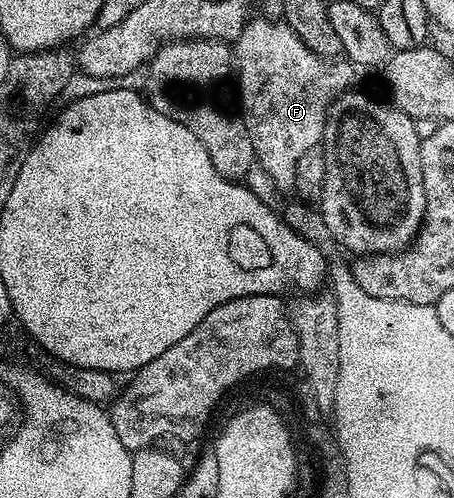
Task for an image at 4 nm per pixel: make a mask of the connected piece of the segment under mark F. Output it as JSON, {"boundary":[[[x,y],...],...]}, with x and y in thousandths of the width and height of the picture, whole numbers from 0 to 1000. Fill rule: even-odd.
{"boundary":[[[557,34],[515,86],[515,159],[529,171],[526,235],[559,289],[564,325],[599,357],[601,376],[641,384],[652,371],[656,321],[681,297],[707,291],[714,251],[722,247],[722,215],[736,199],[764,189],[769,122],[711,116],[683,100],[623,40]]]}

